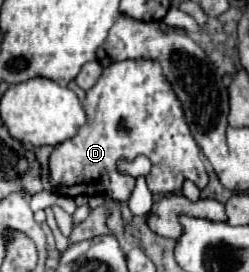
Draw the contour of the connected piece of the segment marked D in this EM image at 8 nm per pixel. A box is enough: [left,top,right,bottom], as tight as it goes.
[49,60,207,202]

